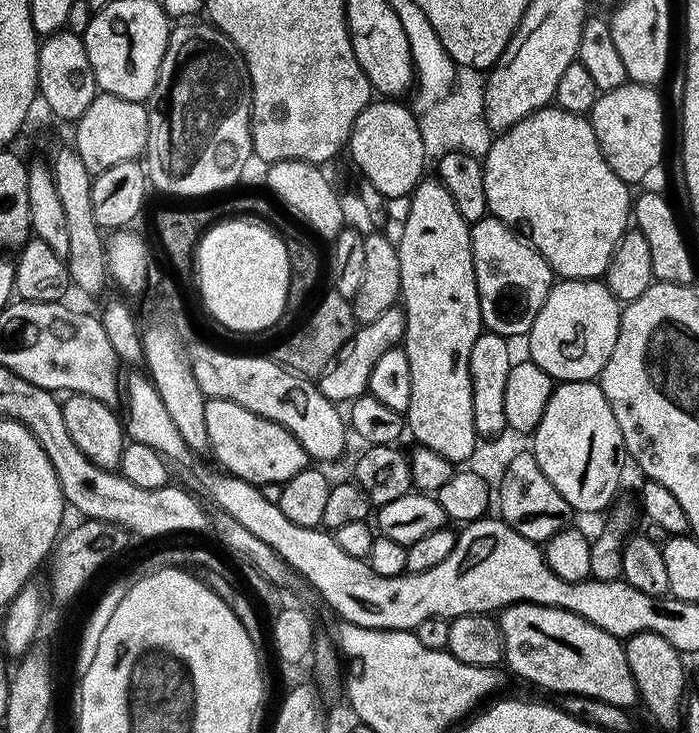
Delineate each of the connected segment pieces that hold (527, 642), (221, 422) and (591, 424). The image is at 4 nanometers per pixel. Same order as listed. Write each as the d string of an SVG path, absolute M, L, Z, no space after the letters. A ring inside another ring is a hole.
M523 603L501 611L498 623L504 635L504 659L507 667L512 667L522 679L529 680L548 692L594 698L619 708L632 710L635 709L635 704L641 703L640 691L634 682L634 674L630 670L630 662L626 658L626 647L622 640L612 637L606 630L596 628L586 618L564 609Z
M209 400L206 430L210 430L211 451L220 459L221 469L247 483L284 486L310 468L306 450L286 429L234 402Z
M561 383L553 391L534 439L539 444L564 444L564 440L572 440L574 444L582 440L588 440L588 444L624 444L622 426L618 426L618 418L612 420L613 416L614 410L610 410L610 402L606 402L606 394L599 383Z

